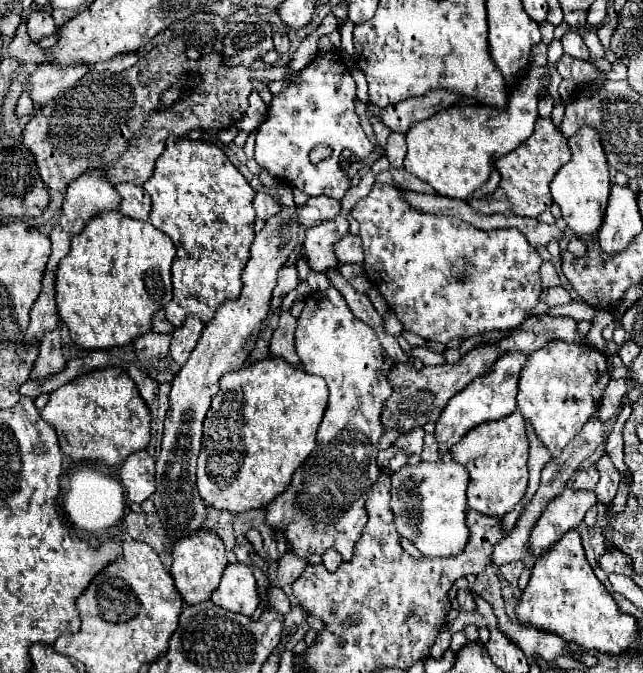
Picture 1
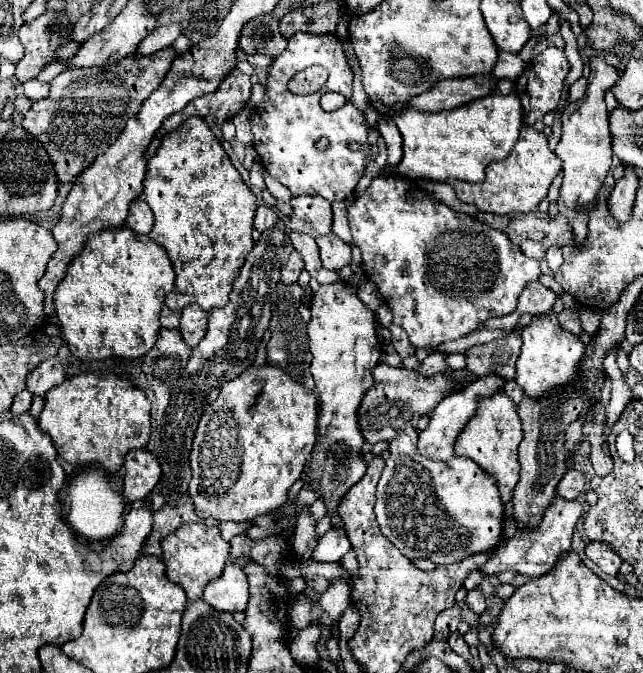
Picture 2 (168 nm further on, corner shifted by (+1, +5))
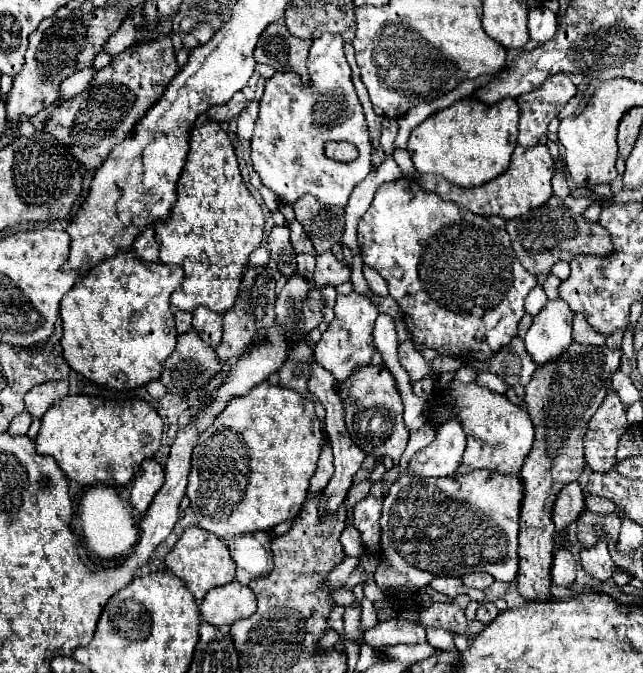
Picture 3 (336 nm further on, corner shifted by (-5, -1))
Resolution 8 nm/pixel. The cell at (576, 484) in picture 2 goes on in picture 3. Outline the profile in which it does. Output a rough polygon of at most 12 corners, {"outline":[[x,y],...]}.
{"outline":[[572,481],[558,493],[552,523],[564,531],[584,509],[582,489]]}

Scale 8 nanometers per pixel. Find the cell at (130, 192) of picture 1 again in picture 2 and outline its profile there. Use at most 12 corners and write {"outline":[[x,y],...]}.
{"outline":[[138,197],[130,203],[126,225],[150,233],[154,213]]}

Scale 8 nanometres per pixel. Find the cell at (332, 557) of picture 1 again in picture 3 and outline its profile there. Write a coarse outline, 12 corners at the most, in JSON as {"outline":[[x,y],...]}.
{"outline":[[348,525],[340,537],[346,555],[364,553],[356,527]]}

